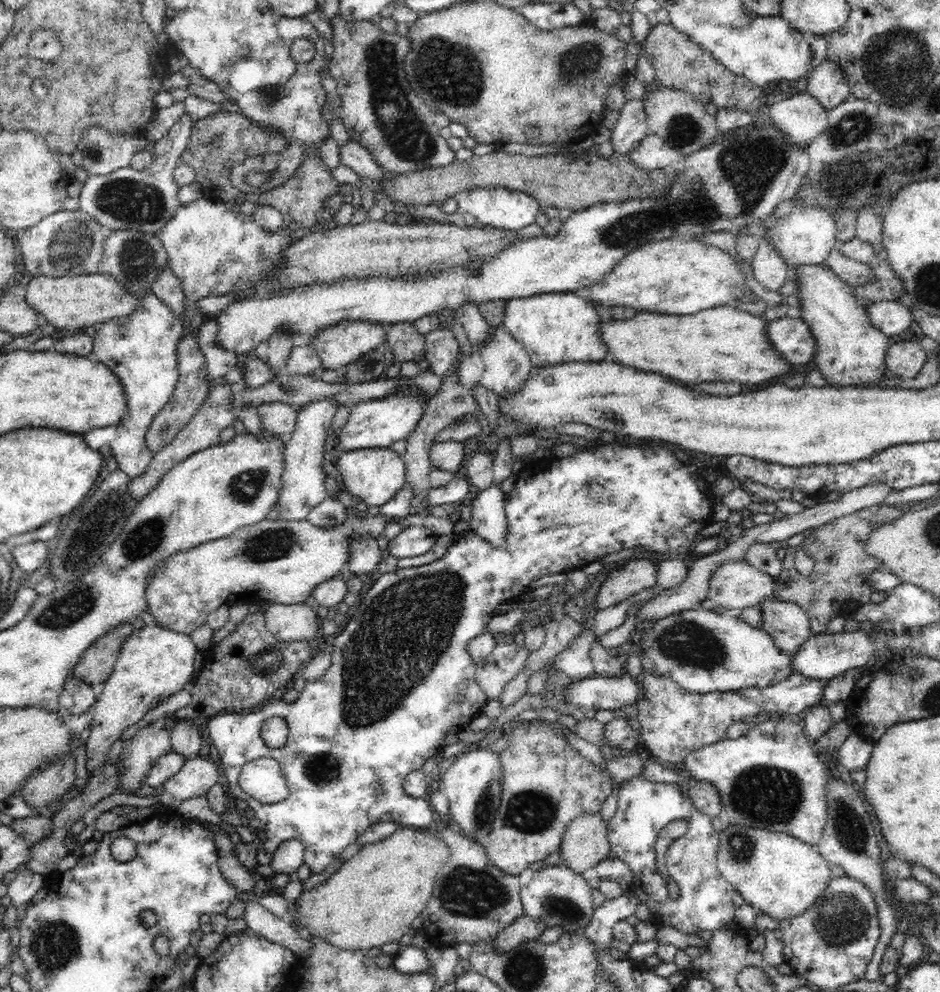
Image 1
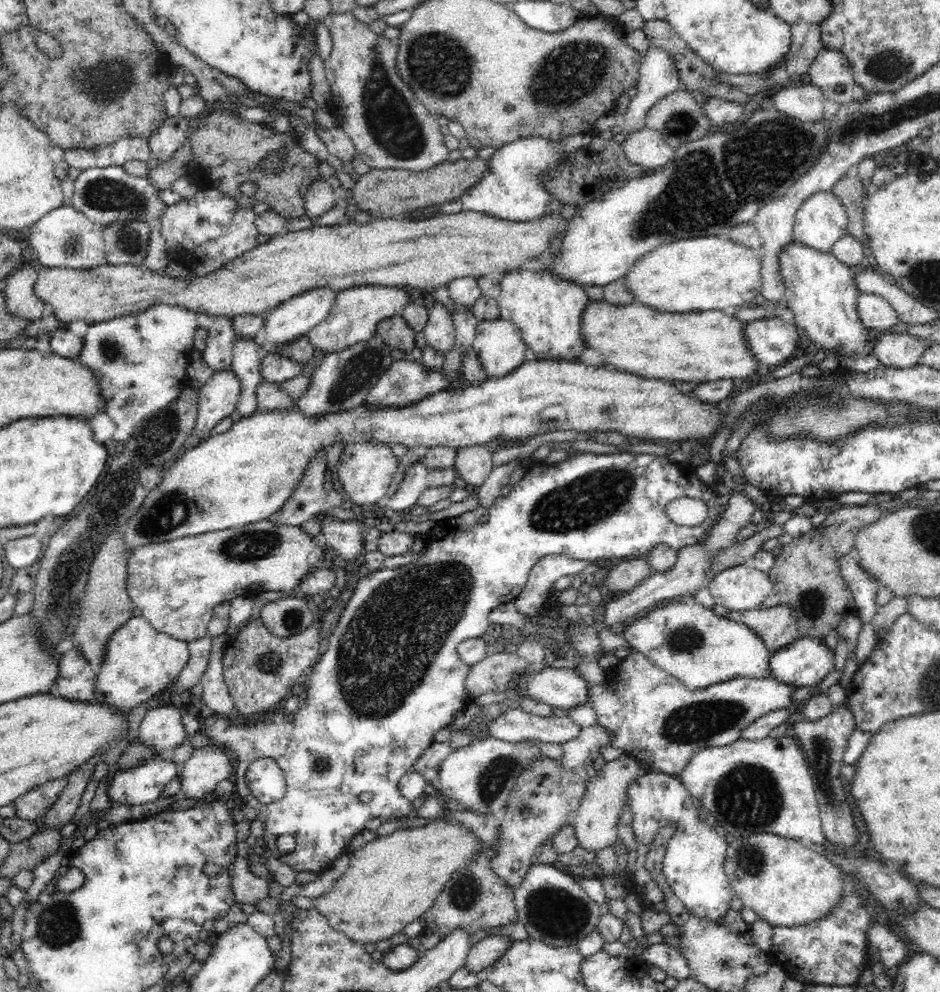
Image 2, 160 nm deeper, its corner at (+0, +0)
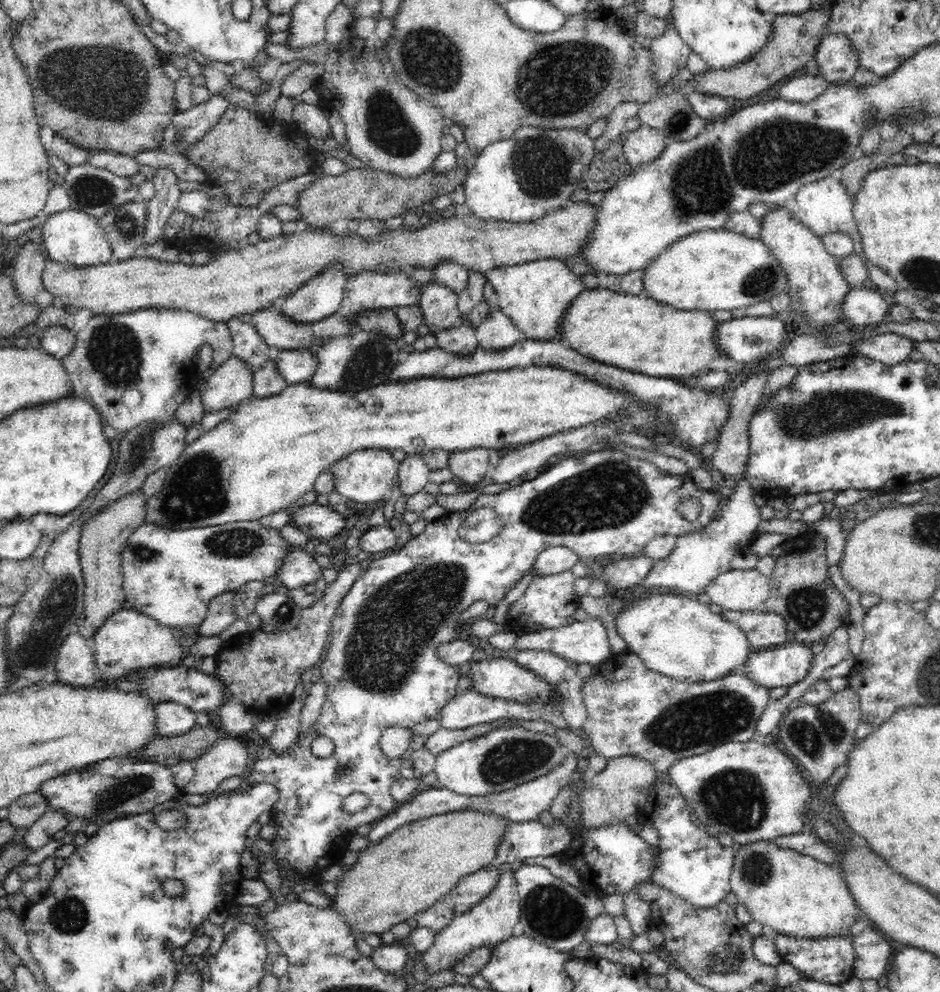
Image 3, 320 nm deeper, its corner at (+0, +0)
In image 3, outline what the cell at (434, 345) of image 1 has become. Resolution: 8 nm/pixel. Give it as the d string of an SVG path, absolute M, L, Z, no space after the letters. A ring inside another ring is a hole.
M438 281L420 285L421 295L418 305L421 308L429 333L440 334L460 323L458 310L459 294L442 286Z

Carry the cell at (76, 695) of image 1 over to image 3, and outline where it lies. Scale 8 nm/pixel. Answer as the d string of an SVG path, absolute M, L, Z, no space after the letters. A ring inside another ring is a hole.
M75 630L58 648L55 666L57 681L72 687L90 688L96 680L94 666L96 663L92 643Z

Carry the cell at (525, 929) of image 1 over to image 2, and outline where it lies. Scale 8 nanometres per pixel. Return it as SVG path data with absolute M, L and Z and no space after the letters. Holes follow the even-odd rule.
M494 934L486 936L484 940L480 940L477 944L471 946L471 950L467 954L467 960L464 967L470 972L480 973L494 965L504 954L506 950L514 944L514 941Z

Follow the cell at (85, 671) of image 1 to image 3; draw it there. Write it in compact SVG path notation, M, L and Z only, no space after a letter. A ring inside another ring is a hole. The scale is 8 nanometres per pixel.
M141 489L136 495L130 495L126 499L118 500L112 506L108 506L92 522L88 522L82 528L81 546L78 547L78 553L81 554L85 592L82 616L78 618L75 626L78 634L82 635L84 639L89 639L90 642L97 630L112 614L124 609L122 607L122 603L125 601L122 553L129 536L143 523L146 500Z

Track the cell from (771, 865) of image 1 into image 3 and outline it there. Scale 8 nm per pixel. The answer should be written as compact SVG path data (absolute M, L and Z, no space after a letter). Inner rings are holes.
M770 839L740 846L731 866L730 884L752 920L788 937L846 934L856 924L856 914L860 914L838 868Z

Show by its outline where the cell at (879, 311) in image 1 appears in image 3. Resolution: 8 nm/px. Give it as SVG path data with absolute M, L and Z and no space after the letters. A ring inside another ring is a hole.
M875 287L851 288L845 296L844 315L850 325L881 324L889 306Z

